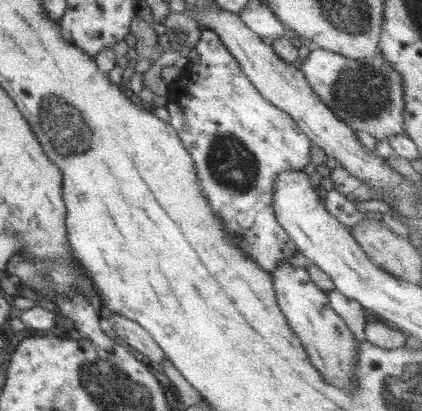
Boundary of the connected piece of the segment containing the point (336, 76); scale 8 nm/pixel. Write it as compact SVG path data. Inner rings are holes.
M316 47L301 61L303 75L314 95L355 133L367 131L377 142L387 140L389 135L405 133L404 81L381 52L363 61Z

